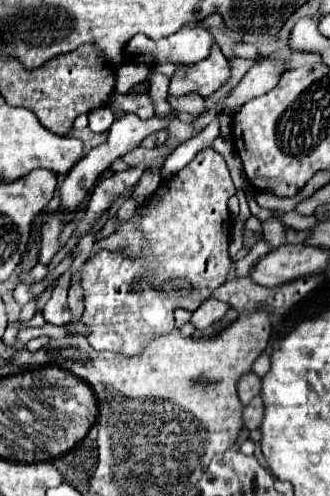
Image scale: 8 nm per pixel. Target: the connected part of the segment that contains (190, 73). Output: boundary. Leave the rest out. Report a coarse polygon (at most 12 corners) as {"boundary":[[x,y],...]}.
{"boundary":[[219,44],[209,58],[177,66],[169,94],[209,96],[227,82]]}

